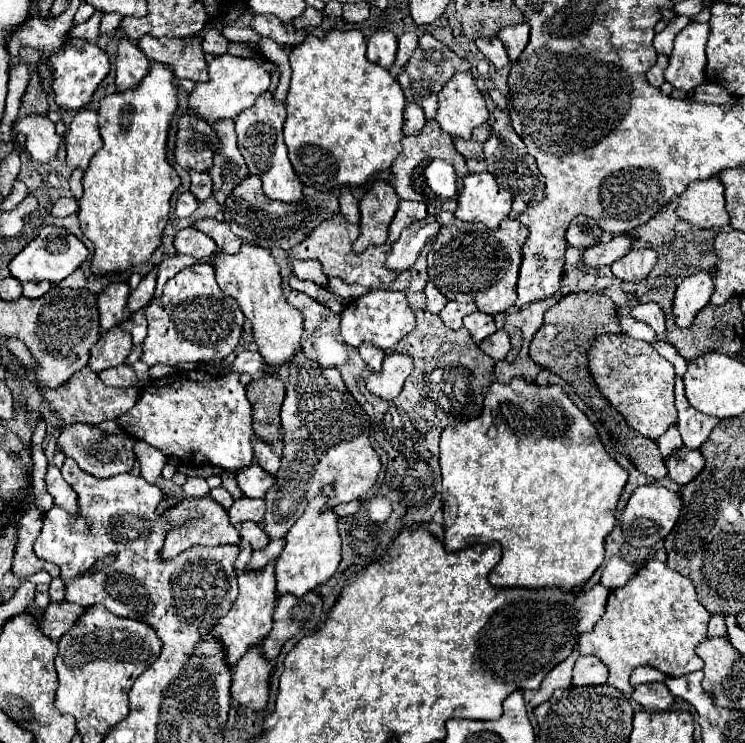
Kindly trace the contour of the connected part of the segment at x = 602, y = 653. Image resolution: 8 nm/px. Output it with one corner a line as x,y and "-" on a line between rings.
649,560
623,588
609,594
605,616
593,632
581,634
579,652
597,656
609,668
607,684
629,698
633,692
629,674
637,666
659,668
665,676
685,676
701,670
703,662
695,654
695,646
707,638
709,618
711,614
697,600
689,578
659,560

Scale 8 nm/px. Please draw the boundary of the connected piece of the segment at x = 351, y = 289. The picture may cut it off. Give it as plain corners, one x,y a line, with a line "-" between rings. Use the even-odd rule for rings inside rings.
329,278
327,282
327,290
341,296
345,302
353,302
357,298
361,298
363,294
367,294
369,290
359,286
359,284
347,284
347,282
341,282
339,278

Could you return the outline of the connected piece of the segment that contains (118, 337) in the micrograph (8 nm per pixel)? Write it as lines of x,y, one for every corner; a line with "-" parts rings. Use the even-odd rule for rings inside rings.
121,326
111,328
111,332
103,334
101,340
91,348
91,358
89,358
89,368
93,372
101,372
105,368
113,368
125,362
133,348
131,334
123,330

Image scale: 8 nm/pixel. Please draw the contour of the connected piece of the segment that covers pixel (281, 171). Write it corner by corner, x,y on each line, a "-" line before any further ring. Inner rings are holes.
269,91
261,94
251,108
243,110
235,118
237,136
239,136
239,150
245,158
249,172
261,178
263,192
267,198
283,200
283,202
299,202
303,198
301,180
297,178
295,170
287,158
287,148
283,144
285,116
287,116
285,102
277,102

